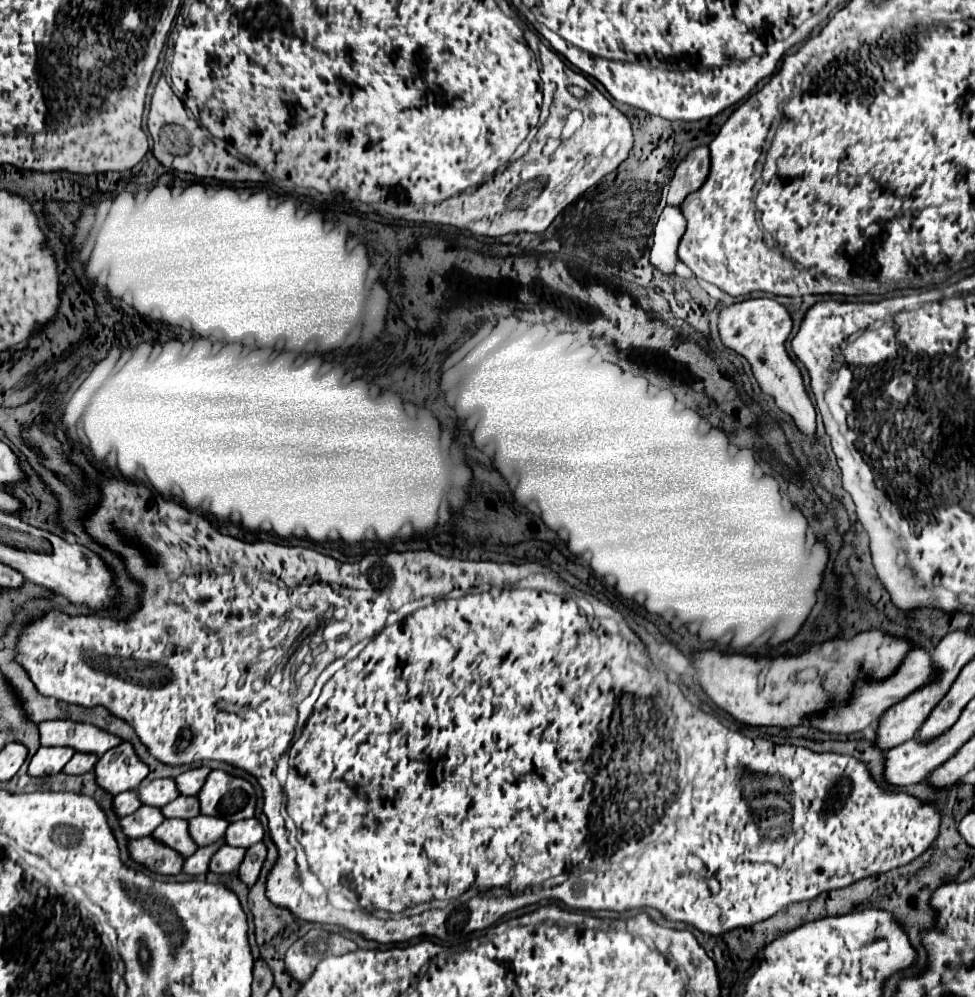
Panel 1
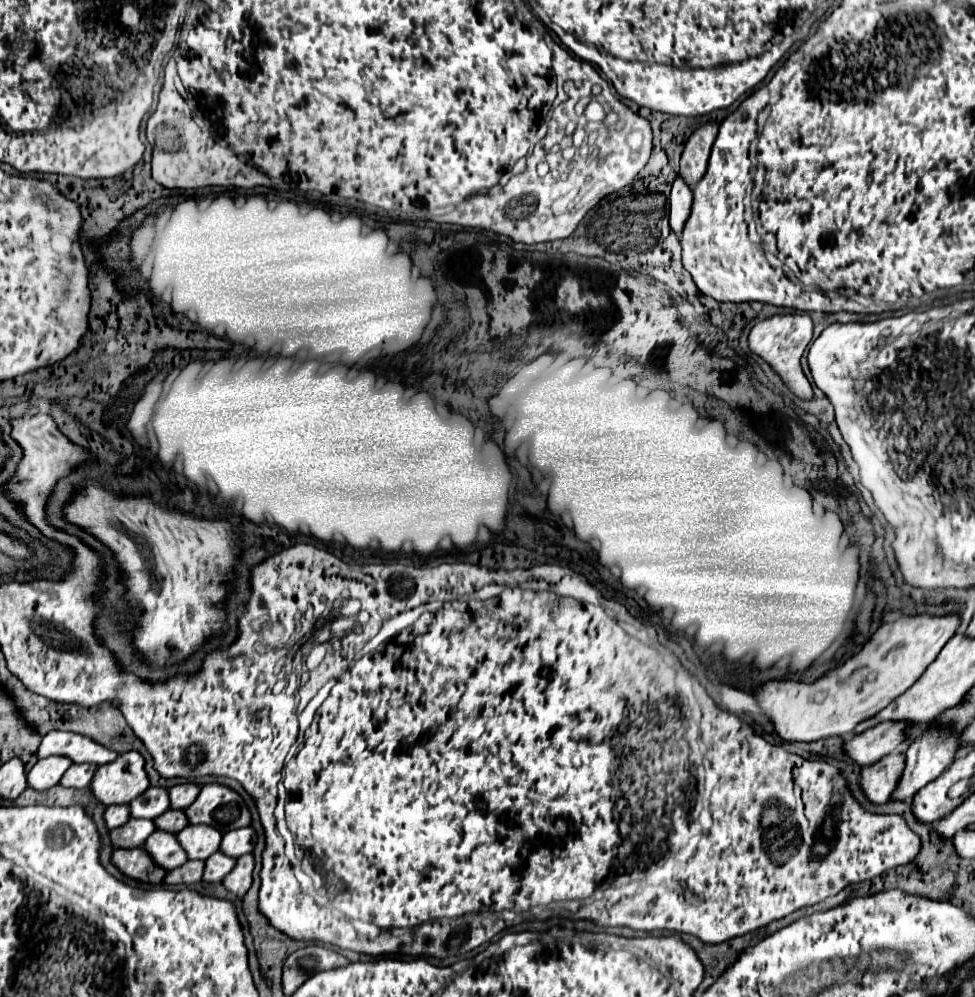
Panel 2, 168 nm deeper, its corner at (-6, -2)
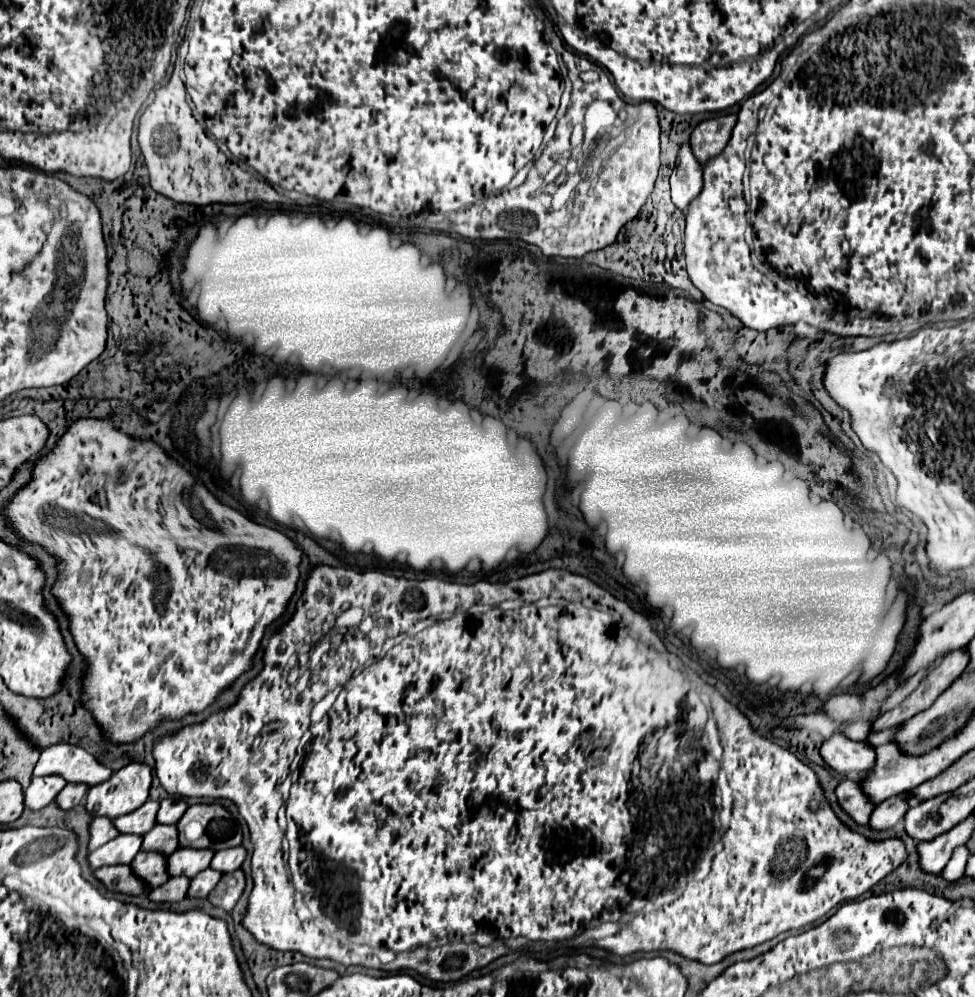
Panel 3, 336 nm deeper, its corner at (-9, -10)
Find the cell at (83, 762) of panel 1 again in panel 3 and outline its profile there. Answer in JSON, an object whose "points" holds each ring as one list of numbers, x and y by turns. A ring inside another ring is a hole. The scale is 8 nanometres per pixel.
{"points":[[67,784,59,794,57,794,57,806,59,808,63,808,63,810,69,810,69,808,73,808,73,806,77,806,83,798,85,798,85,794,87,794,87,790,89,790,89,786,81,786,81,784]]}

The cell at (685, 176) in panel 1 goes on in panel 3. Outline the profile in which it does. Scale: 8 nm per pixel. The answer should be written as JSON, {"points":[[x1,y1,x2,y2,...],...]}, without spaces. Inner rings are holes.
{"points":[[719,114,695,126,695,130,691,132,691,148,701,164,723,152,735,122,737,114]]}

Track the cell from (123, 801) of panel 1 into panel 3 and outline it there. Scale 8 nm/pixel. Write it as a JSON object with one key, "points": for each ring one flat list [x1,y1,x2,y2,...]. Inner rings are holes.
{"points":[[93,818,91,824,89,824,89,844,87,844,87,850,93,852,95,848,103,846,105,842,113,840,117,836,117,832,113,830,111,826,111,820,109,818]]}

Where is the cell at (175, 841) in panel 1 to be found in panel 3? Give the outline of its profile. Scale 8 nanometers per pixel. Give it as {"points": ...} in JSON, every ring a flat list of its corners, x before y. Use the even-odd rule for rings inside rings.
{"points":[[139,852,133,858,131,870,135,872,135,876,139,876,149,890,165,884,169,880,167,872,165,872,165,856,161,856,159,852]]}

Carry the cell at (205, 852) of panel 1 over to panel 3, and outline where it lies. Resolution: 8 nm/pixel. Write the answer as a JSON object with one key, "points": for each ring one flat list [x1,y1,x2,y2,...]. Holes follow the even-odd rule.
{"points":[[177,876,177,878,169,878,163,886,151,890,147,896,153,902,181,902,187,894,189,888,189,880,185,880,185,876]]}

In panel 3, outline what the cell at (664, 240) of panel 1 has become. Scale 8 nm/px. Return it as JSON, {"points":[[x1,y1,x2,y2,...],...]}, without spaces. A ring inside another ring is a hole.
{"points":[[689,142,681,144,677,154,677,166,671,174,671,200,685,212,689,200,693,200,703,188,703,166,697,162]]}

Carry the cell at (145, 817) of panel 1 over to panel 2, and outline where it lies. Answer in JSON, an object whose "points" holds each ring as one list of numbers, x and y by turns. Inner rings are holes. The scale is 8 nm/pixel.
{"points":[[130,818,124,826,110,832,112,844,116,848,136,848,146,842,146,838,156,830,156,824,148,818]]}

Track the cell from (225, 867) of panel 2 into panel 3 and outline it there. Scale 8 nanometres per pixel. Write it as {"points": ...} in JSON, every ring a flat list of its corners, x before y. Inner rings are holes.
{"points":[[207,868,205,872,199,872,191,884,189,884,189,890,187,890,187,898,207,898,209,892,217,886,221,874,217,874,215,870]]}

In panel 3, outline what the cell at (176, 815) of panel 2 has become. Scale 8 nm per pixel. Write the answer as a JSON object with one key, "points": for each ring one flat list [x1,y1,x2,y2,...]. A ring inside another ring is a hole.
{"points":[[157,824,151,832,147,832,147,836,143,838,141,850,143,852,159,852,169,856,171,852,177,850,177,828,175,826,163,826]]}

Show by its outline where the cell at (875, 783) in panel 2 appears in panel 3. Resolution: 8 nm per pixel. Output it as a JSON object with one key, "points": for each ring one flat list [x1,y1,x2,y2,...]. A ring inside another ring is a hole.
{"points":[[841,780,835,788,835,796,839,806,857,822,867,824,873,812,873,804,861,796,861,788,857,788,857,780]]}

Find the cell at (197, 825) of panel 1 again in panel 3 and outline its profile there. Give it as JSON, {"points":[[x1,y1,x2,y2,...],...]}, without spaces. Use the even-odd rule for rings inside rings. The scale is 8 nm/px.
{"points":[[177,848,177,852,167,856,167,874,169,876,193,878,201,870,209,868,211,858,213,858,213,852,209,852,209,850]]}

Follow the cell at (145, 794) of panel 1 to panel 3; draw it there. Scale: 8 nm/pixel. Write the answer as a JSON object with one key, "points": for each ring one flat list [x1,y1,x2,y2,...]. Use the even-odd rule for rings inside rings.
{"points":[[147,800,147,802,145,802,141,808,137,808,135,812,129,812,129,814,119,816,117,820,113,820,113,826,115,826,117,832,121,832,121,834,145,836,145,834,155,826,157,808,159,808,159,802]]}

